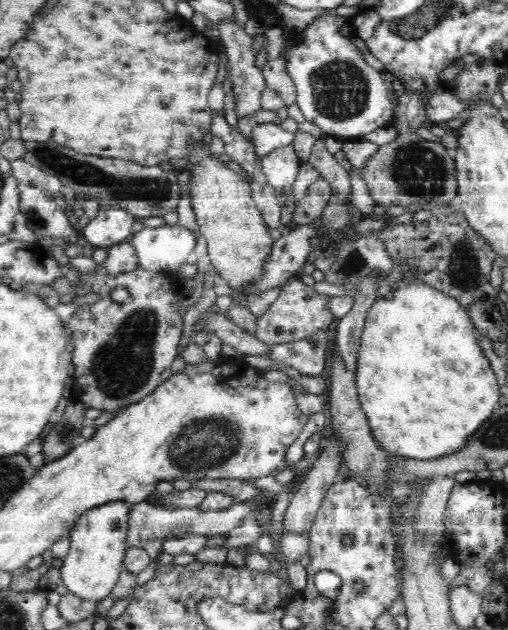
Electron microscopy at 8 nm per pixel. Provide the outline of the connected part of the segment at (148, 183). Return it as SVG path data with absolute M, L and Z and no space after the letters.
M24 141L24 147L27 152L23 159L55 177L76 194L80 193L84 199L102 200L106 205L116 204L136 218L164 216L167 212L176 211L179 205L182 193L175 172L165 172L158 166L141 166L119 159L90 156L51 141Z

